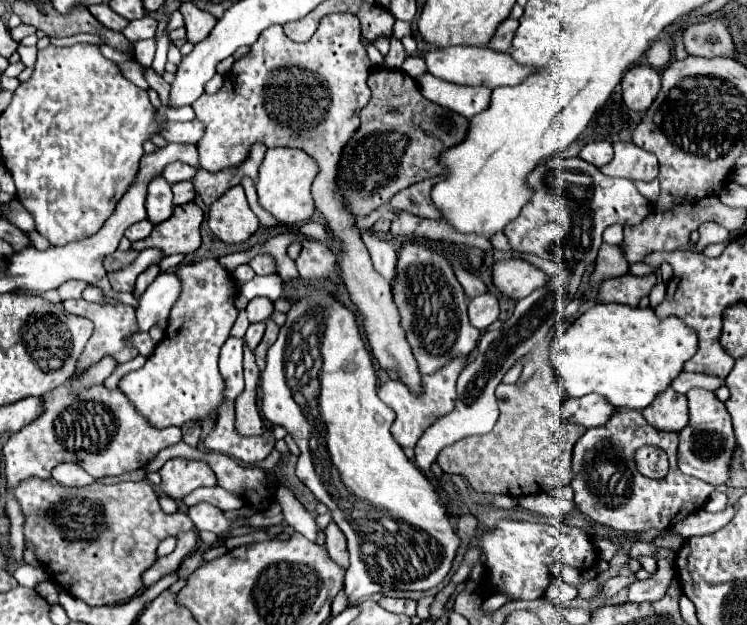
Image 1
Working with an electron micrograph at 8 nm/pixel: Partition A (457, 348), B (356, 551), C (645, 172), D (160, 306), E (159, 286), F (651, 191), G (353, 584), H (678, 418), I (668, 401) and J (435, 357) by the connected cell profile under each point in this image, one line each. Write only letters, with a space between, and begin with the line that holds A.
A J
B G
C
D E
F
H I

